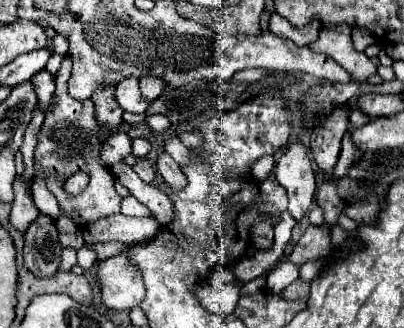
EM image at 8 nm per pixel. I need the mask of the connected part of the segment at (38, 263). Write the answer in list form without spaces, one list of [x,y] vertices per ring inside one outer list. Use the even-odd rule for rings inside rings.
[[[38,215],[24,235],[24,265],[36,277],[52,277],[58,271],[62,245],[50,217]]]

